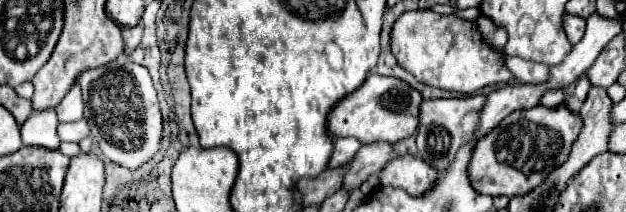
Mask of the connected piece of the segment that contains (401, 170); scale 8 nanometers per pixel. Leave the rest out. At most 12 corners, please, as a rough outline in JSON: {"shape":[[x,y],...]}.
{"shape":[[396,156],[380,172],[384,186],[424,196],[440,172],[418,156]]}

